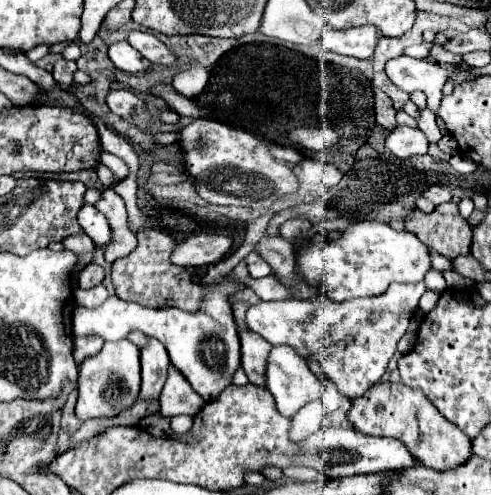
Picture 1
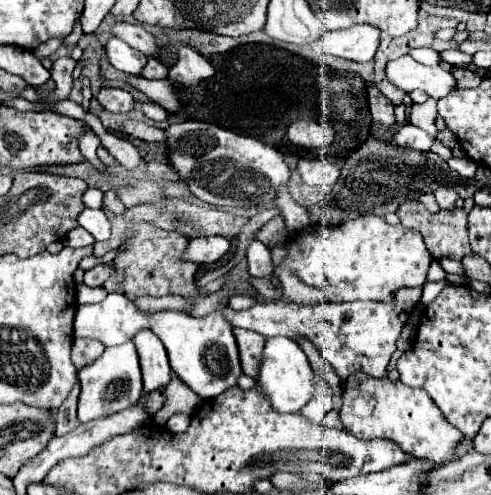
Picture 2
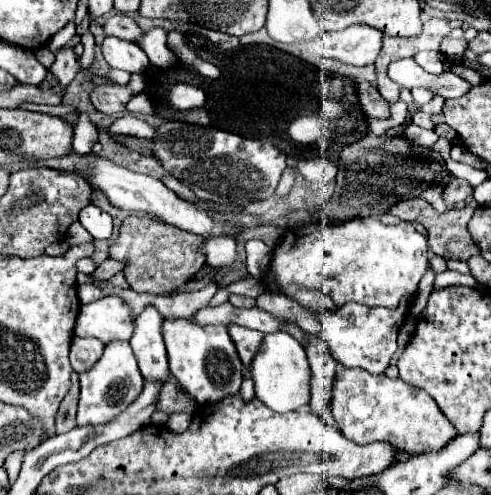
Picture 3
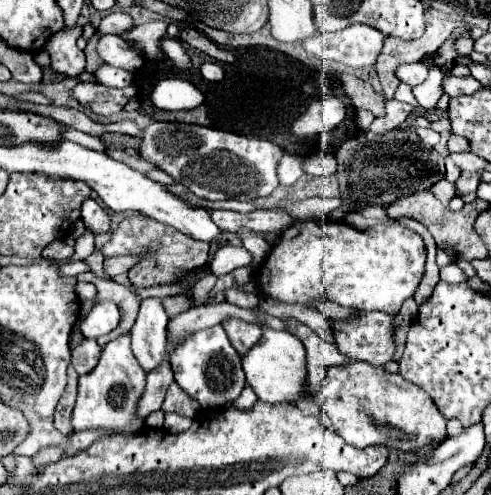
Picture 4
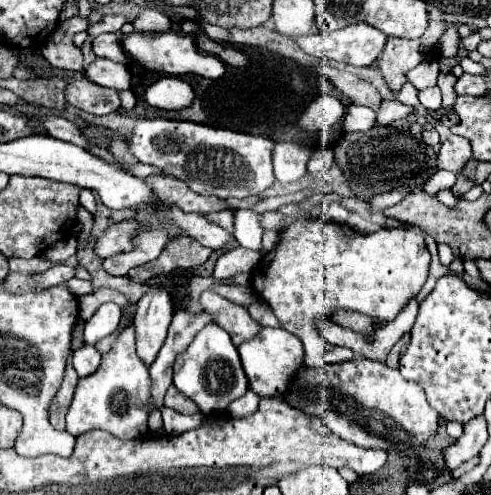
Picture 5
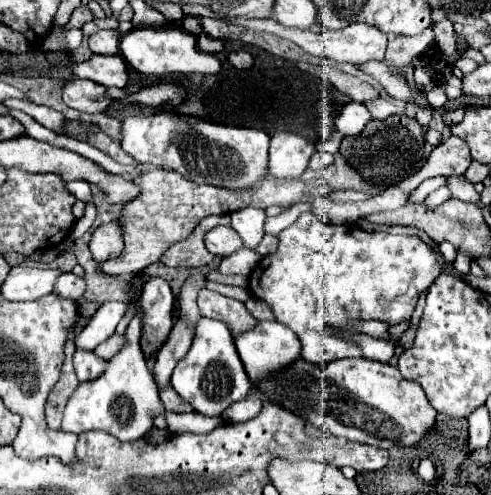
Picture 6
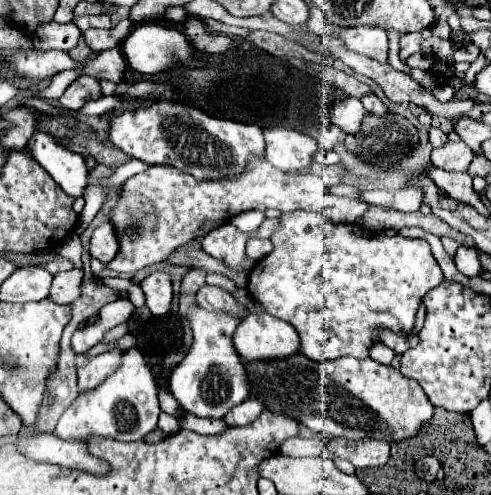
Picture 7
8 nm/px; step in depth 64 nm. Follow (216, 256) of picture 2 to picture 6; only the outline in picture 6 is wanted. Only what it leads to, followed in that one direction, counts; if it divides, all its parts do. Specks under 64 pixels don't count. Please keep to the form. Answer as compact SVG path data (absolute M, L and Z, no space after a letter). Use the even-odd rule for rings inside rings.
M242 248L226 258L222 258L220 262L220 274L242 274L242 276L250 276L250 272L256 268L256 264L260 262L260 254L252 252L248 248Z

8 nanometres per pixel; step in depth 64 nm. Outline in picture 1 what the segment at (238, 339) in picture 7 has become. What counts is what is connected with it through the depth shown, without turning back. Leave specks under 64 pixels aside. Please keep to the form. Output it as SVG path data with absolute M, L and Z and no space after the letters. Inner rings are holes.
M272 348L266 368L266 388L274 396L278 412L286 418L292 418L304 404L318 400L324 390L308 364L288 348Z

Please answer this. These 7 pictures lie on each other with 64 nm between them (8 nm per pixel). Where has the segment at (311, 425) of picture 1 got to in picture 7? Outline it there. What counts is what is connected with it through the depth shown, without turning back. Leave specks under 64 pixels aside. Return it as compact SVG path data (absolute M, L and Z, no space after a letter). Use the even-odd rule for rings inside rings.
M294 210L282 214L282 224L270 240L274 250L252 268L248 276L248 292L266 308L268 314L294 326L302 342L300 352L316 362L328 362L342 356L368 358L378 328L406 334L414 326L422 298L444 280L426 240L404 238L400 234L386 236L384 232L366 230L360 224L336 224L318 212Z

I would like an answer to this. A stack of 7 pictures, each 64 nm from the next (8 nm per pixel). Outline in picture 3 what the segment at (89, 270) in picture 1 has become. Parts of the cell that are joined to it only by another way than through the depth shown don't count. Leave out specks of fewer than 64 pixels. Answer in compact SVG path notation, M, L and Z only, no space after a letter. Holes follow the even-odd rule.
M108 258L108 260L102 262L90 276L92 276L92 280L110 280L110 278L112 278L116 272L120 272L120 270L124 270L124 264Z

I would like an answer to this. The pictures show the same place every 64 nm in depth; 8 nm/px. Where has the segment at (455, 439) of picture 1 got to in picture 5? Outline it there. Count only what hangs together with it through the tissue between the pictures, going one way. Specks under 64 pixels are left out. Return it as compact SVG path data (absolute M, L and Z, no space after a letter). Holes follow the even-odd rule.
M368 358L328 364L322 370L302 368L284 400L306 414L322 418L336 436L360 448L408 450L438 432L438 412L428 404L420 384L412 384L398 370Z

